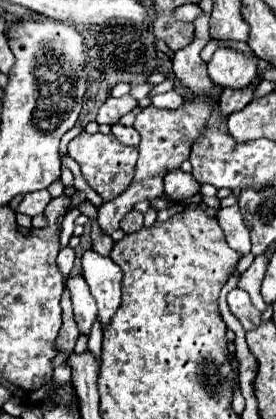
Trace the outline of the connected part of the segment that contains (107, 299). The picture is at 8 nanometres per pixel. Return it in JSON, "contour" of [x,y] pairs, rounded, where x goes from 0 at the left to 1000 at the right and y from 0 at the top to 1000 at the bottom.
{"contour":[[[312,601],[297,616],[304,663],[326,683],[341,716],[355,721],[355,754],[370,783],[391,778],[406,749],[420,749],[435,730],[435,668],[442,644],[399,616],[377,616],[348,601]]]}

